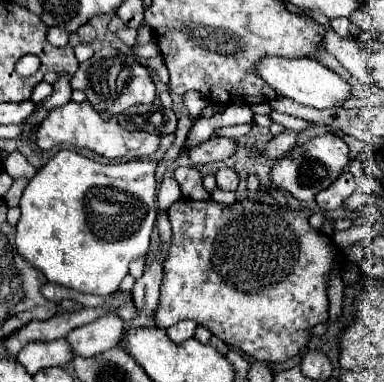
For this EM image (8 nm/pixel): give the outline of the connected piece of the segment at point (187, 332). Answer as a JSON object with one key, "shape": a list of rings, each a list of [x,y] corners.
{"shape":[[[181,320],[181,322],[173,324],[171,328],[167,328],[167,336],[173,342],[185,342],[185,340],[193,338],[195,328],[197,328],[197,322],[193,322],[193,320]]]}

